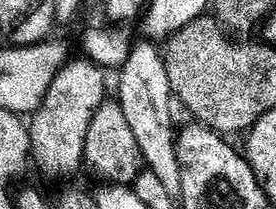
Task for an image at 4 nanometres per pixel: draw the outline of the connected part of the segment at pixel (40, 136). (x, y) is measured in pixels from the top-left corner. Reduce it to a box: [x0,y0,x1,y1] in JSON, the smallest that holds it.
[29,59,106,174]

